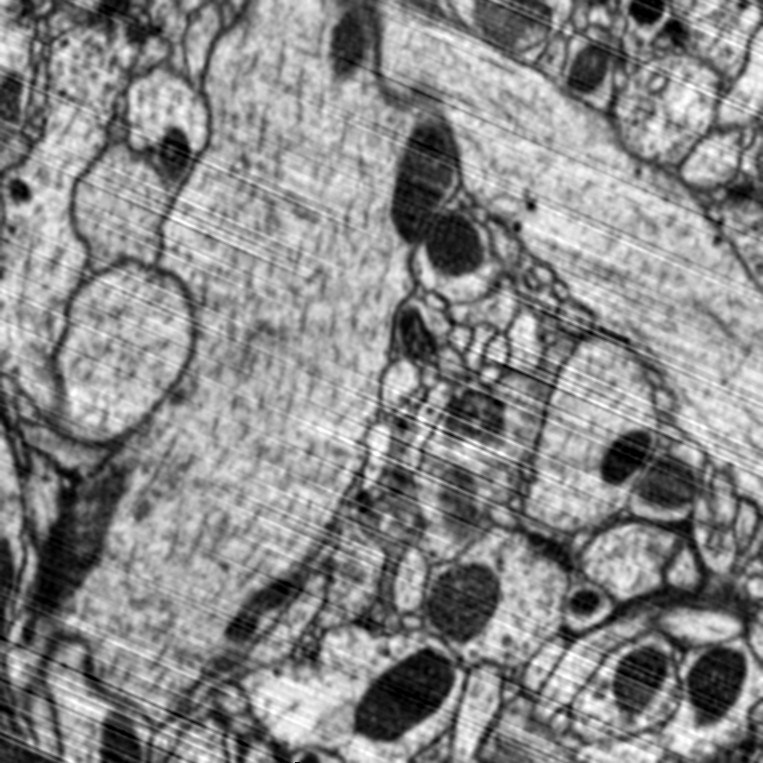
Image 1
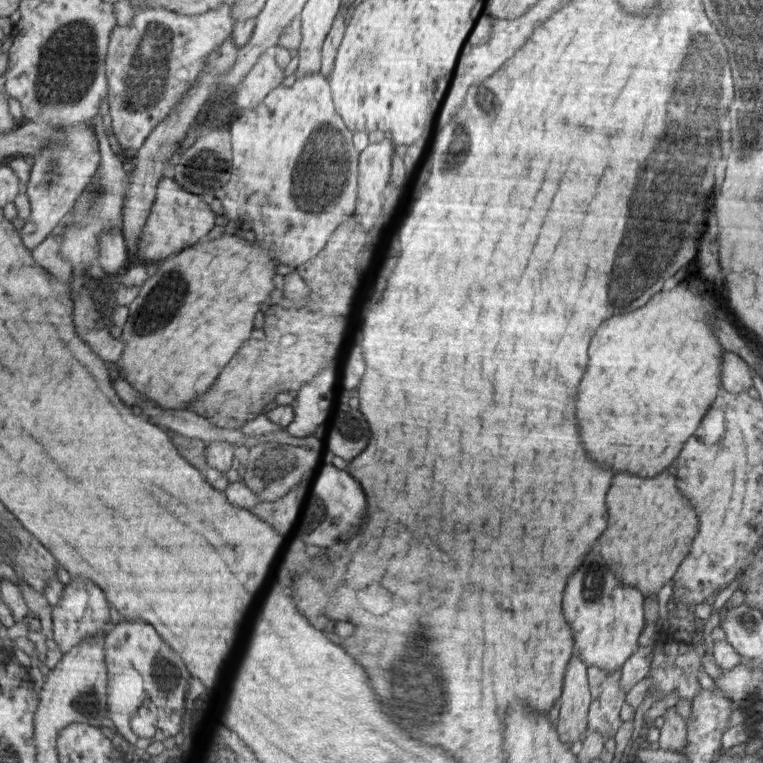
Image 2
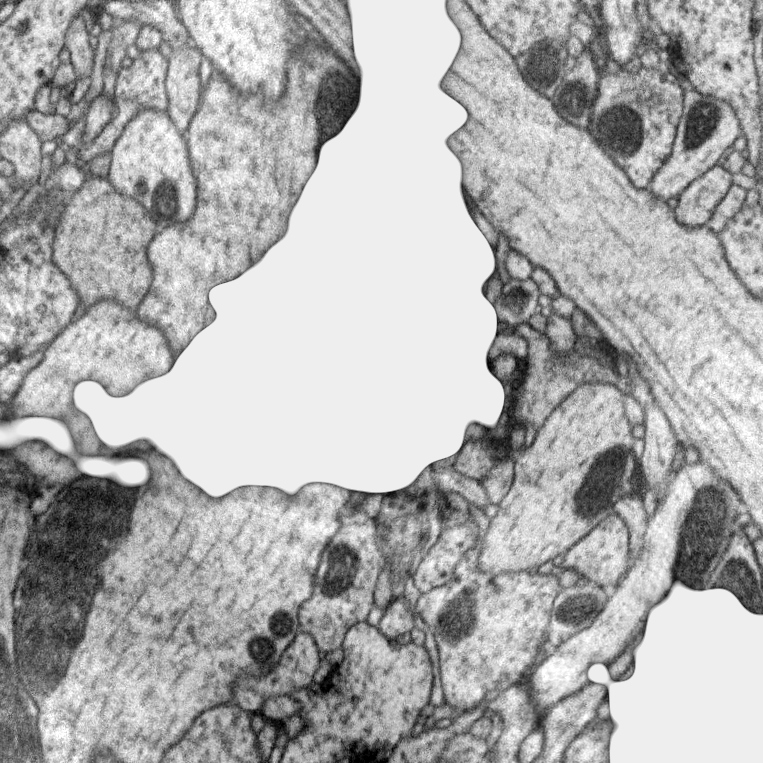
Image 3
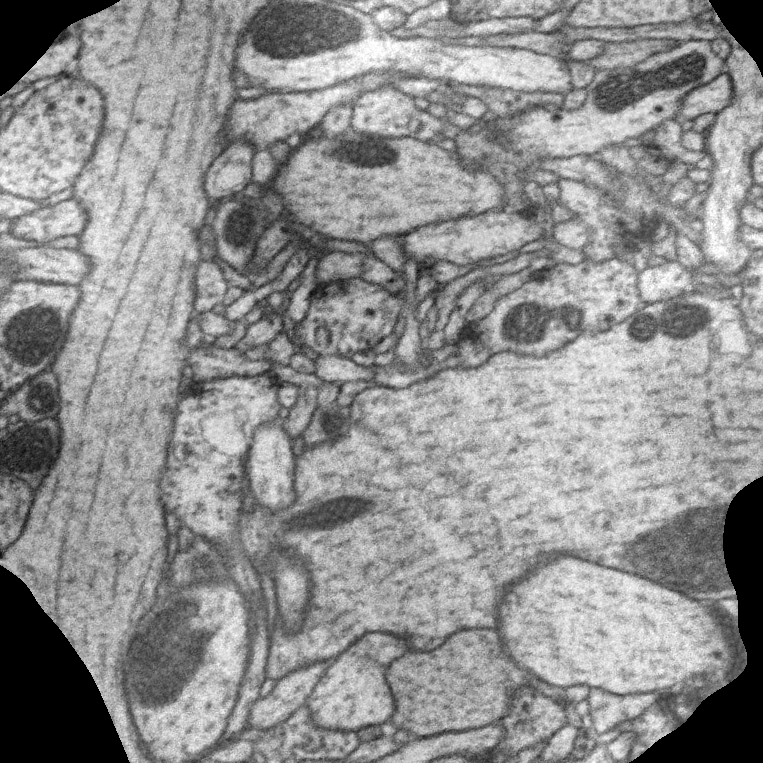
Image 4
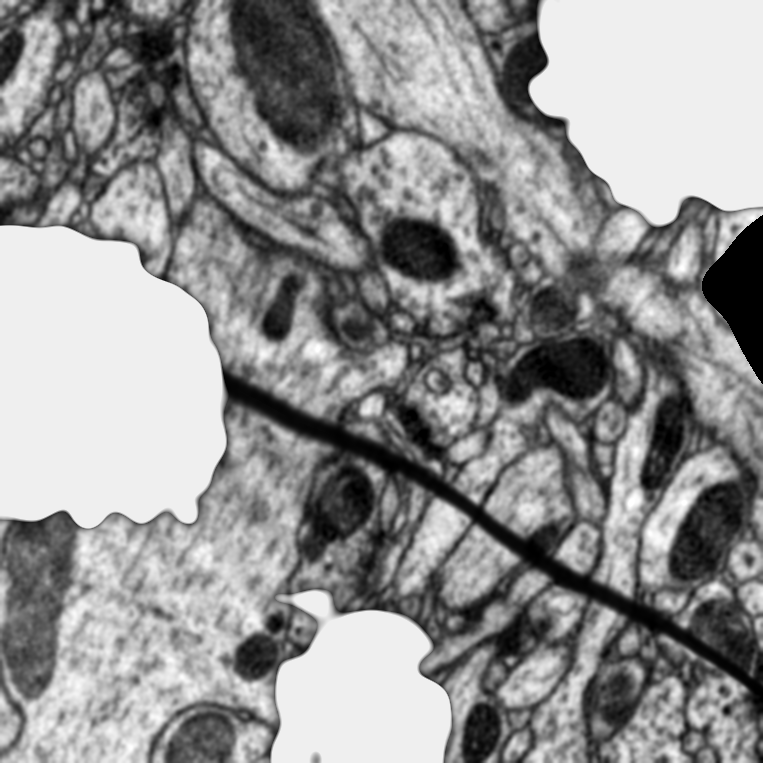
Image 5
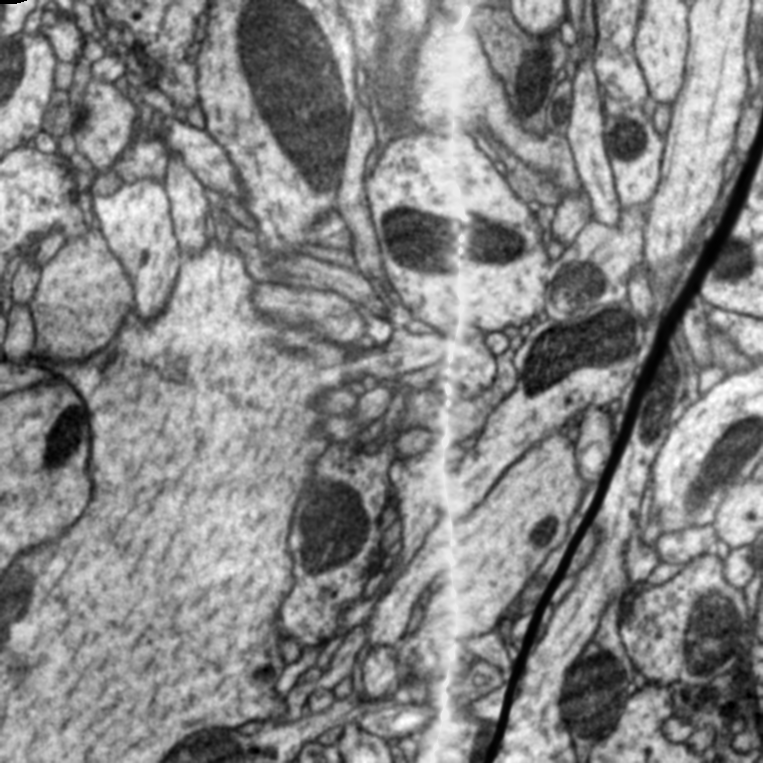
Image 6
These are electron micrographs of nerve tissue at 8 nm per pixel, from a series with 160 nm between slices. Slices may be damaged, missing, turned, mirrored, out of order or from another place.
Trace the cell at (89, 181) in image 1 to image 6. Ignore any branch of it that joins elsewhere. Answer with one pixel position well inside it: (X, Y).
(79, 306)

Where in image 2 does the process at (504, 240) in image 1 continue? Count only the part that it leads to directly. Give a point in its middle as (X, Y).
(282, 513)

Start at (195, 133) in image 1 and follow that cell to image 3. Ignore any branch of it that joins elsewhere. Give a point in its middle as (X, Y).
(149, 161)

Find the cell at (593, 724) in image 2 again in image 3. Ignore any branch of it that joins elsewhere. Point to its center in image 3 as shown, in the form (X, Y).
(143, 85)

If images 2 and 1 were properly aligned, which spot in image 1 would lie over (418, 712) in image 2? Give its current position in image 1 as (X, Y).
(342, 70)

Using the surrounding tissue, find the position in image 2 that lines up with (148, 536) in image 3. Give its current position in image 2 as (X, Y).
(602, 218)

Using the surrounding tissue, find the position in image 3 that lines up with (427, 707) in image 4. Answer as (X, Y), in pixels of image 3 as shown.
(89, 233)

